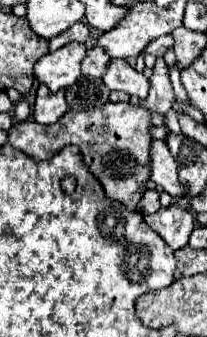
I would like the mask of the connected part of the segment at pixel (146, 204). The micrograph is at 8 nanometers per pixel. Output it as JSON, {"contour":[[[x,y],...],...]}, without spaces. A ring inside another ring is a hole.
{"contour":[[[145,190],[141,202],[139,202],[139,210],[141,214],[153,214],[161,208],[159,204],[159,192],[157,190]]]}

